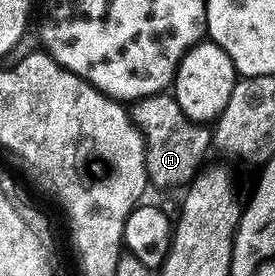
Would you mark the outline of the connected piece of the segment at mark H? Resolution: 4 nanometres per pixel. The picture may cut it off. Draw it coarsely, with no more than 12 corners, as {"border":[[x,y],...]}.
{"border":[[168,92],[128,110],[145,139],[149,185],[188,186],[210,130]]}

